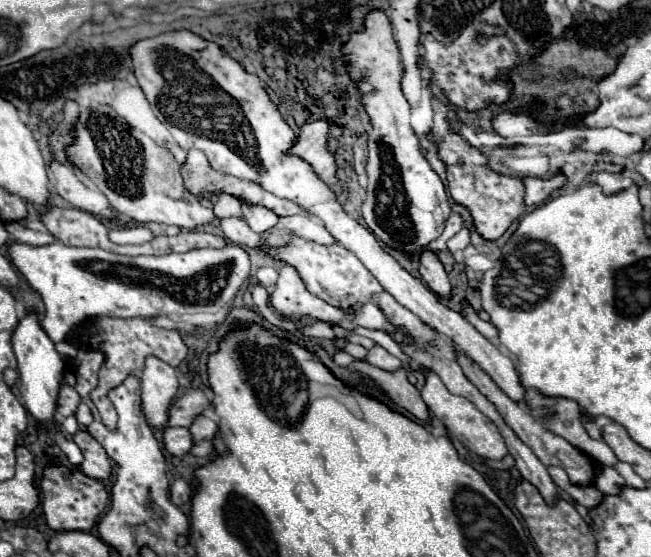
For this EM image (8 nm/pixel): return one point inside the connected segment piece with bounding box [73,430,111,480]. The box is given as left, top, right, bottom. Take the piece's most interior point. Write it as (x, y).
(96, 464)

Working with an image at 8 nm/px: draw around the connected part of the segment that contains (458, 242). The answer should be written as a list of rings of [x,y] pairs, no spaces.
[[[463,226],[461,232],[457,232],[457,234],[447,242],[447,248],[449,248],[451,252],[457,252],[457,250],[463,250],[465,246],[469,246],[469,244],[471,244],[471,232],[469,232],[467,226]]]

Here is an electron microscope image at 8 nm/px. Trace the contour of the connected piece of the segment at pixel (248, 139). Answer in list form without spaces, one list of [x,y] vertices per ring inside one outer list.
[[[173,30],[137,40],[129,48],[129,54],[135,78],[149,100],[153,114],[171,132],[179,146],[201,150],[217,172],[255,182],[263,190],[287,198],[309,214],[321,218],[329,234],[351,250],[401,306],[417,314],[433,330],[449,336],[453,344],[481,366],[511,400],[523,400],[527,390],[523,388],[509,354],[479,334],[459,312],[445,306],[439,296],[423,284],[423,280],[409,274],[389,252],[385,252],[375,234],[343,210],[337,194],[315,174],[311,164],[291,154],[297,134],[271,102],[257,74],[247,72],[241,62],[227,56],[221,46],[193,34],[191,30]]]

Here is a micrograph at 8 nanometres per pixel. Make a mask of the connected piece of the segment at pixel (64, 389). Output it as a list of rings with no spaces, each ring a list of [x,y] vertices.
[[[63,384],[63,386],[59,388],[57,414],[59,414],[59,416],[71,416],[71,414],[77,410],[79,400],[81,400],[81,398],[79,398],[79,394],[75,392],[75,388],[69,386],[69,384]]]

